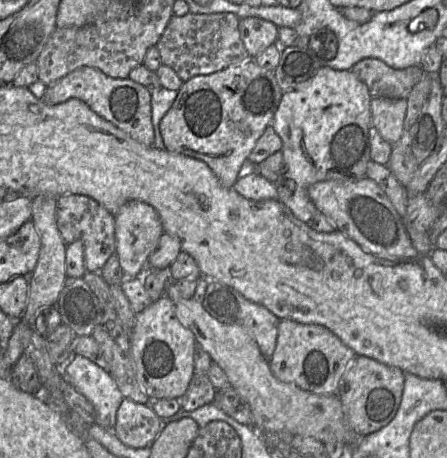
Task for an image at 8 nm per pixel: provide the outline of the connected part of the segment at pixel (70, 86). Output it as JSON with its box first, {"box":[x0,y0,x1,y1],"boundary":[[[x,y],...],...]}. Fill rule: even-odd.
{"box":[41,67,153,146],"boundary":[[[81,67],[47,86],[41,100],[47,105],[57,105],[69,99],[83,101],[97,115],[124,131],[137,142],[145,146],[153,145],[151,91],[142,84],[129,78],[109,77],[97,68]]]}

